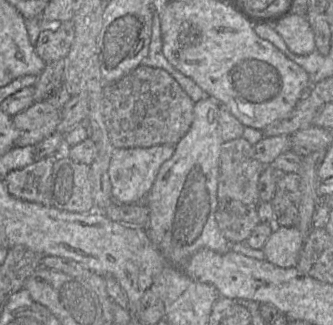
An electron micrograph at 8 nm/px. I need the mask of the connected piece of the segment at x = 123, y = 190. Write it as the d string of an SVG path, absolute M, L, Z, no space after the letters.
M161 144L149 148L115 148L109 166L114 201L120 204L135 204L143 196L148 196L162 164L175 151L173 144Z

